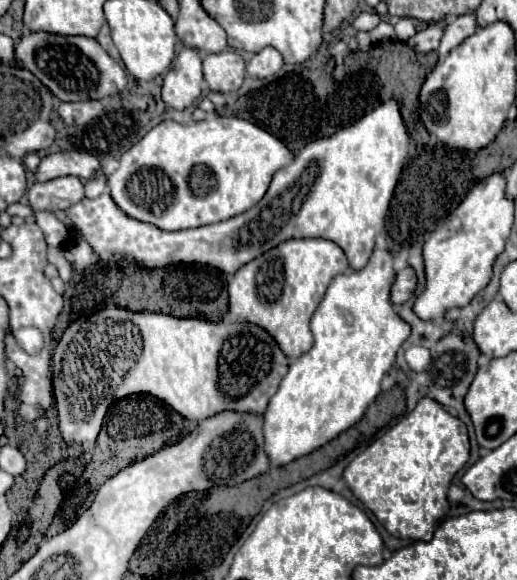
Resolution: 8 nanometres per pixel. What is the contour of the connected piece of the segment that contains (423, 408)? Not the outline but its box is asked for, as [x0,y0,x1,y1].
[343,398,469,540]

